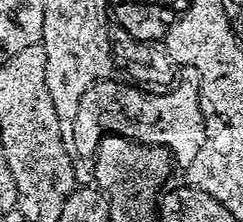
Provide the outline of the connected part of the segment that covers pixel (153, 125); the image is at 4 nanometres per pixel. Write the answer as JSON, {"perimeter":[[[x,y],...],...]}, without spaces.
{"perimeter":[[[116,80],[100,81],[92,85],[82,97],[77,118],[72,122],[68,135],[75,156],[91,160],[103,137],[113,134],[144,145],[163,146],[170,151],[175,164],[186,169],[202,149],[207,137],[208,121],[204,117],[199,86],[193,80],[181,80],[167,91],[151,91]]]}

